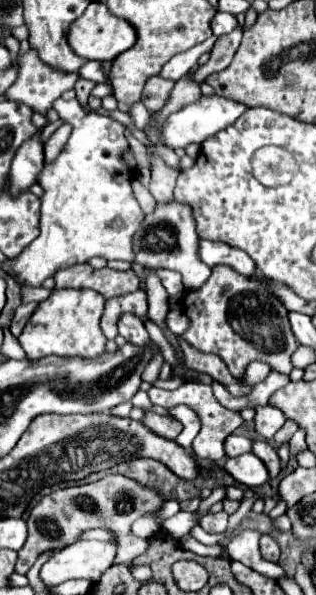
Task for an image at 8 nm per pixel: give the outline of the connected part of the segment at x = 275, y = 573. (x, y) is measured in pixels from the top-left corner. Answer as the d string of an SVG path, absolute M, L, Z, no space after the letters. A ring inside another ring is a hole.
M243 529L241 533L233 535L229 541L227 541L227 551L229 551L229 557L233 561L239 561L247 567L251 567L253 571L261 573L261 575L267 575L271 579L279 579L285 575L285 571L277 565L277 563L271 563L271 561L265 561L261 557L261 551L259 551L259 531L253 531L253 529Z

